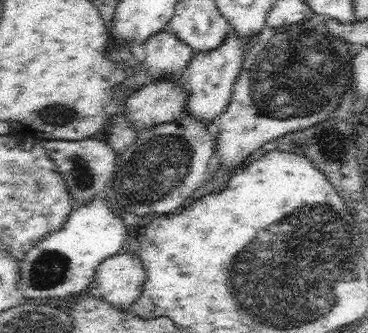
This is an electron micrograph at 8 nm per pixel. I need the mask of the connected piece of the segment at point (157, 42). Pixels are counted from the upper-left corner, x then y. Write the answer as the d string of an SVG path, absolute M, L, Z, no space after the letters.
M166 28L146 39L144 68L153 79L181 79L192 59L193 49Z

